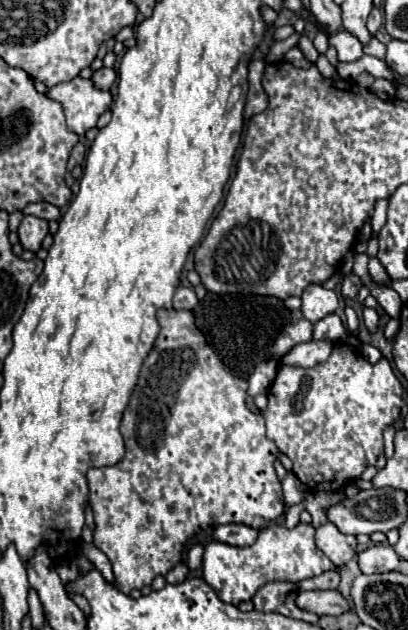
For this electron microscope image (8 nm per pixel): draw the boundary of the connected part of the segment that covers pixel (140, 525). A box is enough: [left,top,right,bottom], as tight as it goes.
[87,309,285,595]

